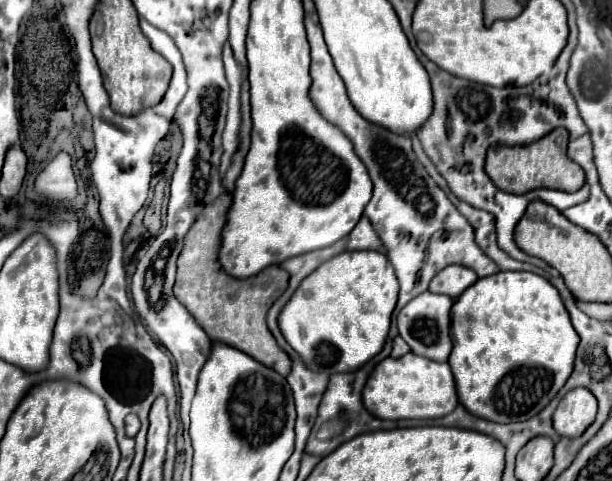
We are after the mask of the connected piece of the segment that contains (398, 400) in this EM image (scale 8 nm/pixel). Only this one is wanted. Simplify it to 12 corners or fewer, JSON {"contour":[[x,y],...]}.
{"contour":[[385,358],[363,388],[383,420],[441,418],[457,400],[447,364]]}

